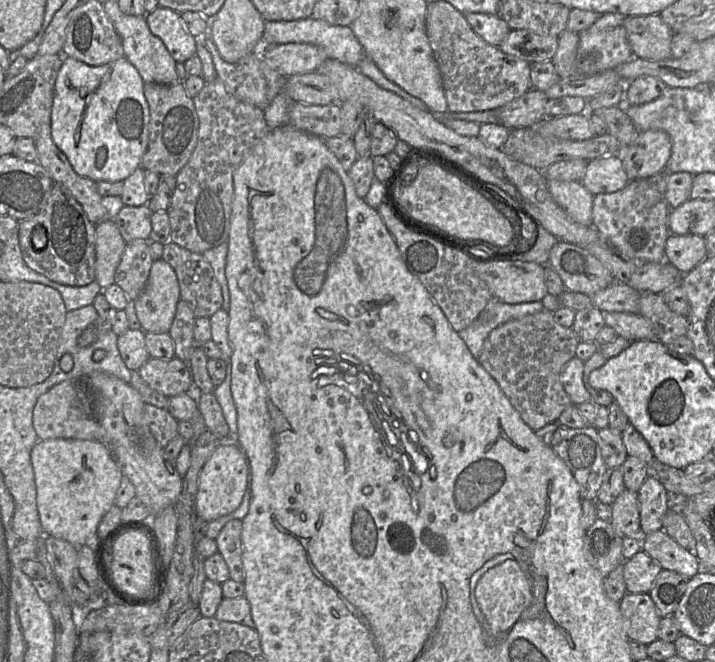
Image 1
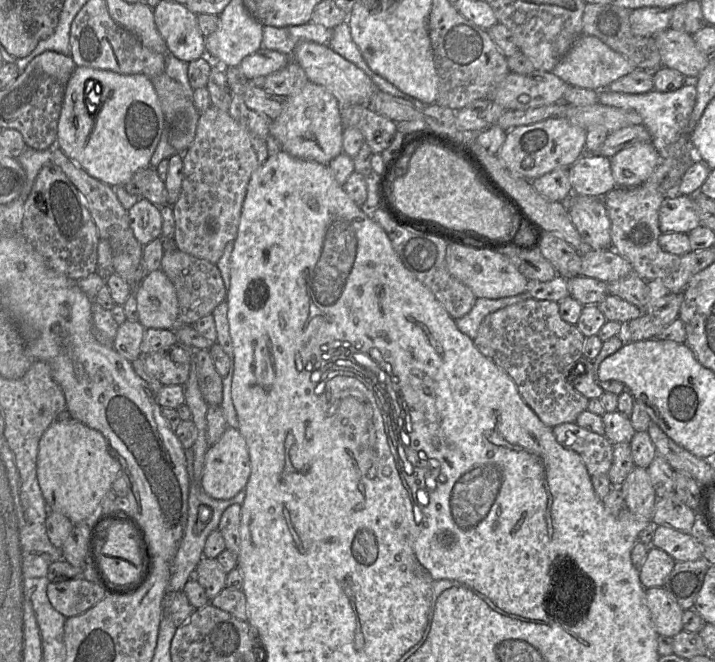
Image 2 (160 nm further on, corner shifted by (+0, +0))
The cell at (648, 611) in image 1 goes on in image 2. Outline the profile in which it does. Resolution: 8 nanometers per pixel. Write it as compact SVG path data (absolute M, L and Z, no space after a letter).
M664 587L646 589L646 600L658 635L674 637L682 631L684 610Z

